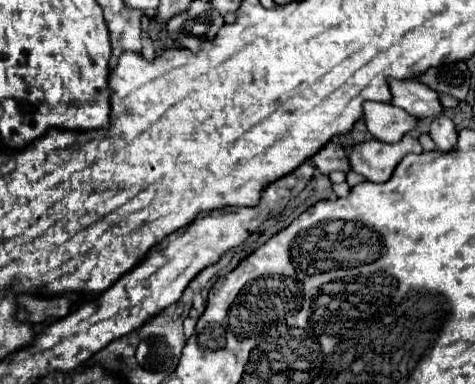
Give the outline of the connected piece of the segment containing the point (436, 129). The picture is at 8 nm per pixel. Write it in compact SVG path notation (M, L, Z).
M439 115L439 117L433 119L429 135L435 141L435 145L437 145L439 151L449 151L449 149L453 149L457 145L457 135L459 133L457 133L455 123L449 117Z

